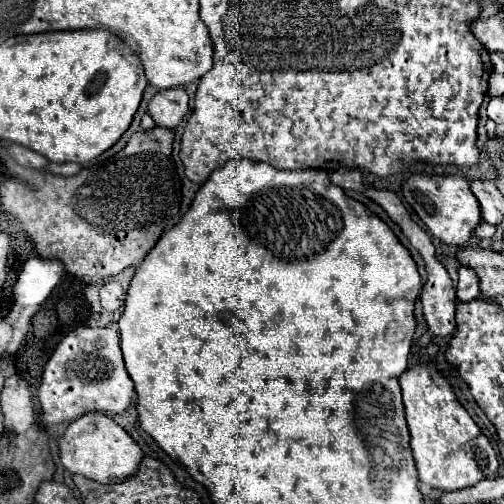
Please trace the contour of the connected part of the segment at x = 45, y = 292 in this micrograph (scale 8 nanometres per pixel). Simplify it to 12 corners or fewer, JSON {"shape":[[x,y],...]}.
{"shape":[[29,258],[13,288],[21,306],[41,304],[57,286],[57,260]]}

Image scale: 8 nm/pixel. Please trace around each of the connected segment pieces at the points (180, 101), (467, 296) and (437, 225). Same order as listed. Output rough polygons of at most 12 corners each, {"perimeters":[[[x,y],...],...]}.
{"perimeters":[[[183,88],[157,92],[147,112],[157,126],[177,128],[187,114]],[[459,266],[457,298],[471,302],[479,296],[479,278],[469,266]],[[459,174],[411,176],[401,190],[429,232],[463,246],[481,222]]]}

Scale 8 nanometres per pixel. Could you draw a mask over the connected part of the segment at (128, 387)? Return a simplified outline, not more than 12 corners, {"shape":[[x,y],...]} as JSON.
{"shape":[[71,330],[45,364],[39,428],[135,400],[119,332]]}

